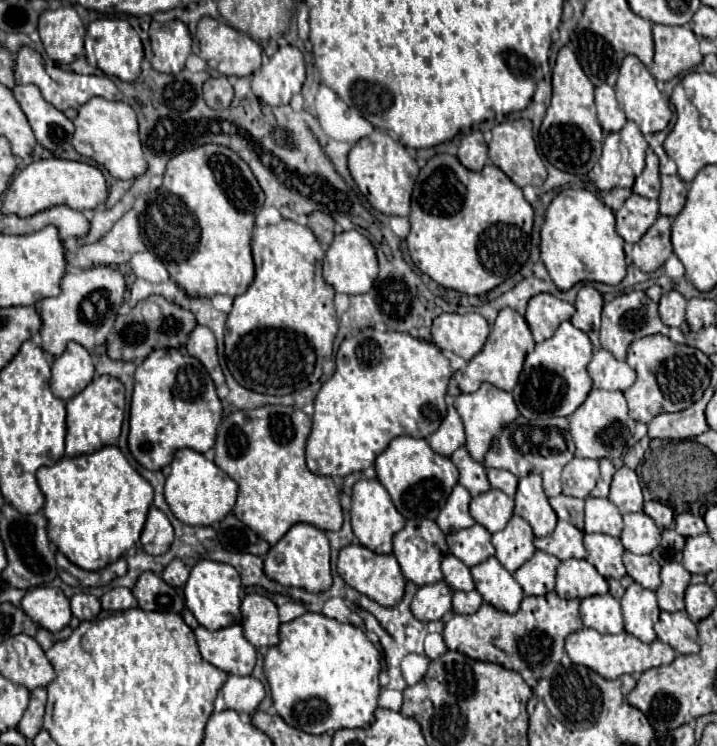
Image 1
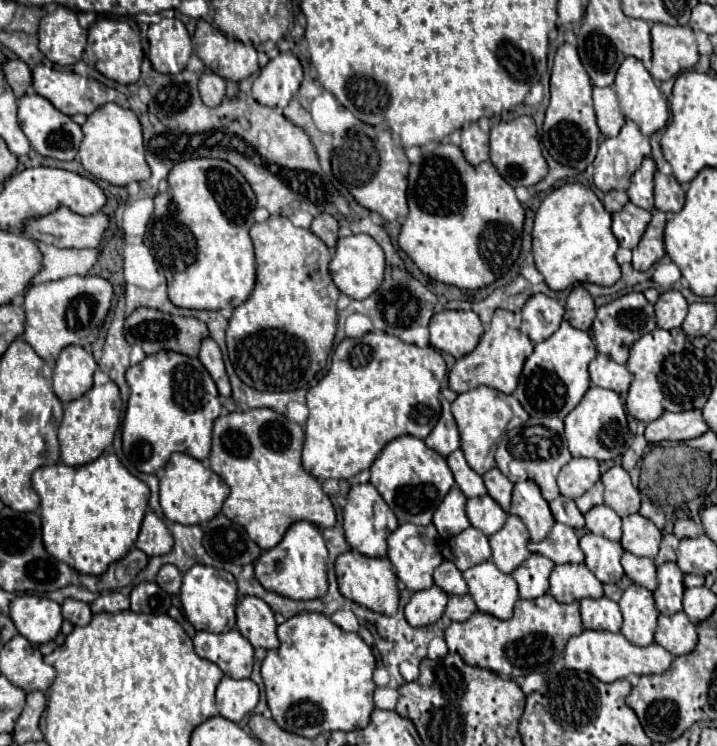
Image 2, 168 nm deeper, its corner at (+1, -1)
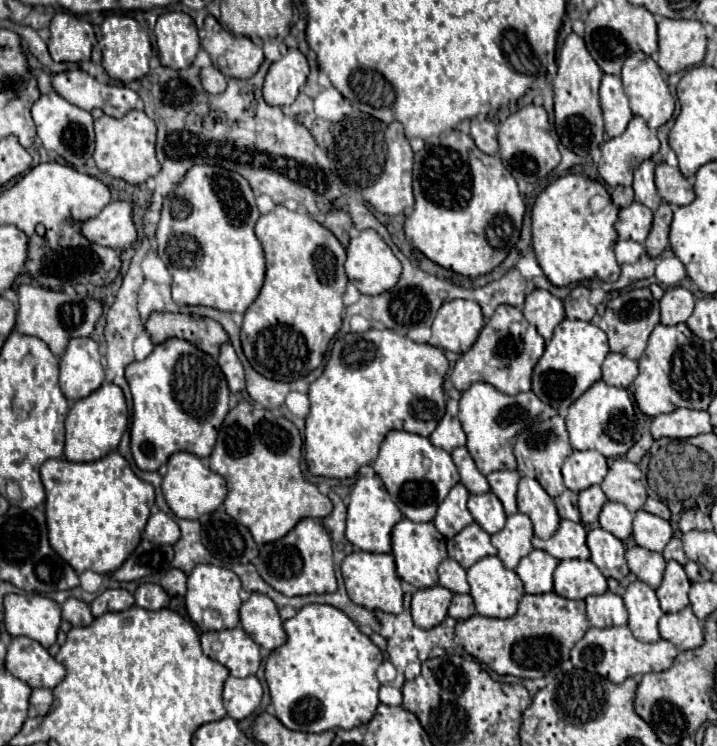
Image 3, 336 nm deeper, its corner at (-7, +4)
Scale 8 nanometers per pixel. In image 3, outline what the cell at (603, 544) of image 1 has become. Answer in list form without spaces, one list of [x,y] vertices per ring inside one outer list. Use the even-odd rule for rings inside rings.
[[[592,528],[586,540],[590,548],[590,560],[600,568],[606,578],[622,580],[628,576],[628,564],[624,558],[624,544],[602,528]]]

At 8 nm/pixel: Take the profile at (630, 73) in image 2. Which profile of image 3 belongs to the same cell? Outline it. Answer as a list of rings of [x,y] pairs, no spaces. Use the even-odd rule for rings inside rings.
[[[636,52],[636,54],[628,56],[628,60],[624,62],[624,68],[622,68],[622,84],[624,84],[626,96],[630,98],[630,108],[632,108],[634,116],[642,116],[652,130],[658,130],[662,124],[666,124],[672,118],[674,98],[668,90],[668,84],[660,76],[658,64],[648,54]]]

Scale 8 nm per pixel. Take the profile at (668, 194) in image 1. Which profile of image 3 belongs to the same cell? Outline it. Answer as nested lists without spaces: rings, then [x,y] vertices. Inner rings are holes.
[[[666,162],[656,166],[656,188],[662,200],[672,206],[684,206],[694,200],[692,184],[678,168],[670,168]]]

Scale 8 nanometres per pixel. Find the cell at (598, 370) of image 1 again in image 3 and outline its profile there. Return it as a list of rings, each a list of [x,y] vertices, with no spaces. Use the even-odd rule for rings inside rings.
[[[610,352],[602,364],[602,380],[610,386],[628,388],[638,376],[638,364],[624,354]]]

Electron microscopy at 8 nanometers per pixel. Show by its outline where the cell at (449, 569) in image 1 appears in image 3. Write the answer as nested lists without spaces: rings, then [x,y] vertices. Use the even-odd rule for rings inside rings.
[[[446,558],[440,568],[438,568],[438,576],[440,576],[440,586],[452,590],[454,594],[466,594],[470,592],[468,580],[466,580],[466,570],[452,558]]]

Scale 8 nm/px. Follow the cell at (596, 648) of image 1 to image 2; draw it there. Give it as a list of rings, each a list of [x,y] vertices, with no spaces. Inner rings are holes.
[[[584,629],[580,635],[576,637],[570,637],[570,641],[566,643],[566,649],[564,649],[564,661],[566,661],[566,669],[574,669],[574,671],[584,671],[584,673],[590,673],[594,675],[596,679],[600,679],[602,683],[612,683],[612,681],[618,681],[618,679],[624,679],[628,677],[630,673],[634,675],[652,675],[652,673],[664,673],[670,663],[672,663],[672,653],[668,653],[664,647],[656,645],[656,643],[650,643],[648,647],[638,647],[638,645],[632,645],[622,633],[608,633],[608,631],[588,631]]]

